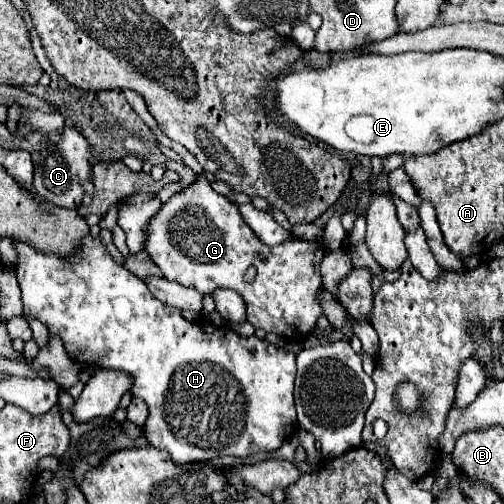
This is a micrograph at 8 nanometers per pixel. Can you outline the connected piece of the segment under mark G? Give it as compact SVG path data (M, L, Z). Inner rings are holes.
M201 175L197 177L197 181L193 185L189 185L181 193L173 195L165 205L161 205L159 213L155 215L155 221L151 221L151 229L147 229L147 231L149 231L149 239L147 239L145 251L159 265L165 279L177 281L185 287L195 287L203 295L211 295L218 288L237 291L245 299L247 321L257 329L275 333L289 341L299 341L299 339L311 335L317 319L321 315L325 315L321 301L319 301L319 293L323 289L319 263L325 255L325 245L321 245L319 241L303 241L303 239L295 239L295 237L291 237L275 247L265 245L251 231L251 227L243 221L239 207L235 203L231 203L227 197L215 193L211 189L209 181ZM251 265L257 267L257 275L253 281L247 281L245 275Z

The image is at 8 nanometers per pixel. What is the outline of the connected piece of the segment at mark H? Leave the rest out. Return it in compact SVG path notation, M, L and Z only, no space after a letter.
M89 235L83 239L81 249L67 259L37 253L27 243L19 241L15 241L15 249L19 255L17 281L25 315L37 317L51 333L57 333L73 359L129 373L133 377L131 395L143 399L149 407L149 417L143 429L147 443L167 451L177 465L211 461L225 455L243 459L251 453L277 451L285 437L295 433L293 353L255 335L241 337L229 327L215 327L207 321L187 321L179 309L155 299L139 277L113 261L99 237Z

